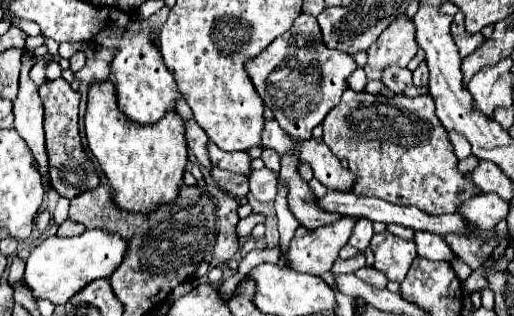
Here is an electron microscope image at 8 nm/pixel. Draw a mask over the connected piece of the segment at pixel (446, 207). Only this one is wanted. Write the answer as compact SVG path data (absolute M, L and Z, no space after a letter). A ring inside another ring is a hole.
M346 90L342 102L328 112L322 126L322 140L326 142L326 146L330 146L330 150L338 158L346 158L350 170L358 176L358 182L354 186L354 194L358 196L376 196L392 204L416 206L426 214L452 214L464 200L474 198L482 192L472 182L472 178L458 172L458 158L454 154L454 148L446 136L442 122L438 122L438 116L434 114L434 100L428 94L416 98L386 98L368 92Z

